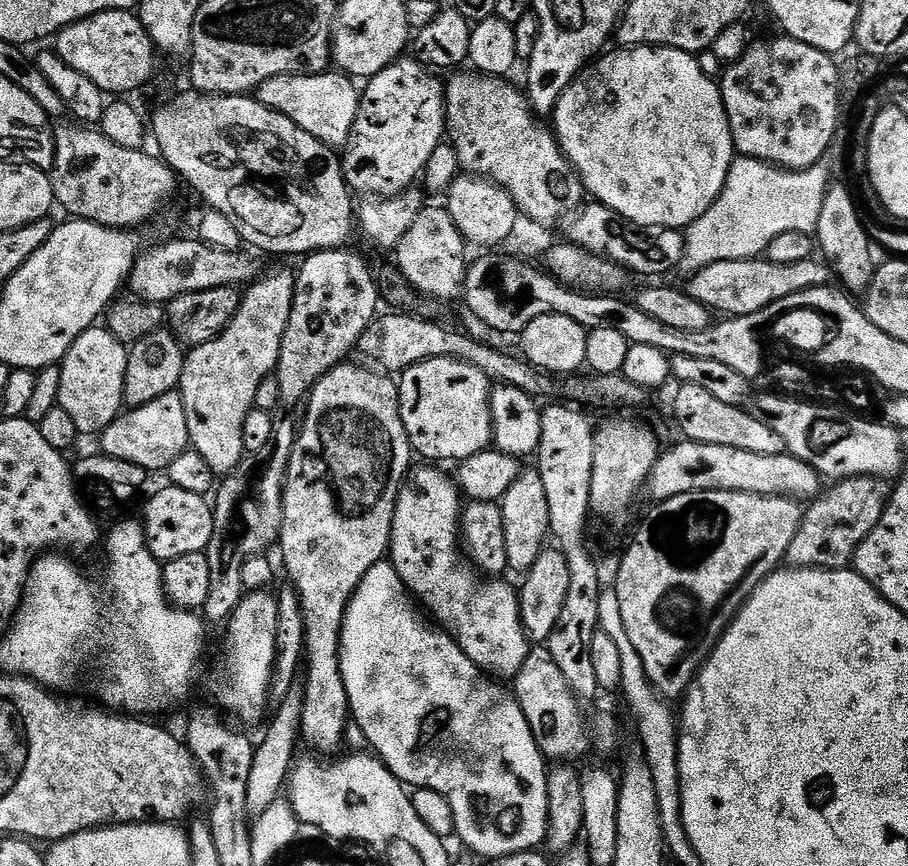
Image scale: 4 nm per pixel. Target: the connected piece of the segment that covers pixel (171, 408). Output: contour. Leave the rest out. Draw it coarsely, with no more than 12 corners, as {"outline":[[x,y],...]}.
{"outline":[[179,395],[160,396],[107,429],[111,455],[167,470],[189,451]]}

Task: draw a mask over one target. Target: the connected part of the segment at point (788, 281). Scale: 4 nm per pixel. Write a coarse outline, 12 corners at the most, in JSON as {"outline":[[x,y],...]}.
{"outline":[[767,258],[699,269],[690,295],[729,317],[825,287],[825,263]]}

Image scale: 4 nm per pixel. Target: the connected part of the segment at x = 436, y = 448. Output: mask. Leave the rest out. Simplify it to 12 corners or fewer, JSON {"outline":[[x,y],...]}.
{"outline":[[429,358],[398,380],[403,435],[425,461],[492,444],[487,374]]}

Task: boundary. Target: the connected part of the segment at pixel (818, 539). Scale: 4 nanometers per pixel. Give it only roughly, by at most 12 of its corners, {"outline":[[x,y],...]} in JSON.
{"outline":[[849,477],[803,511],[787,559],[847,567],[888,488]]}

